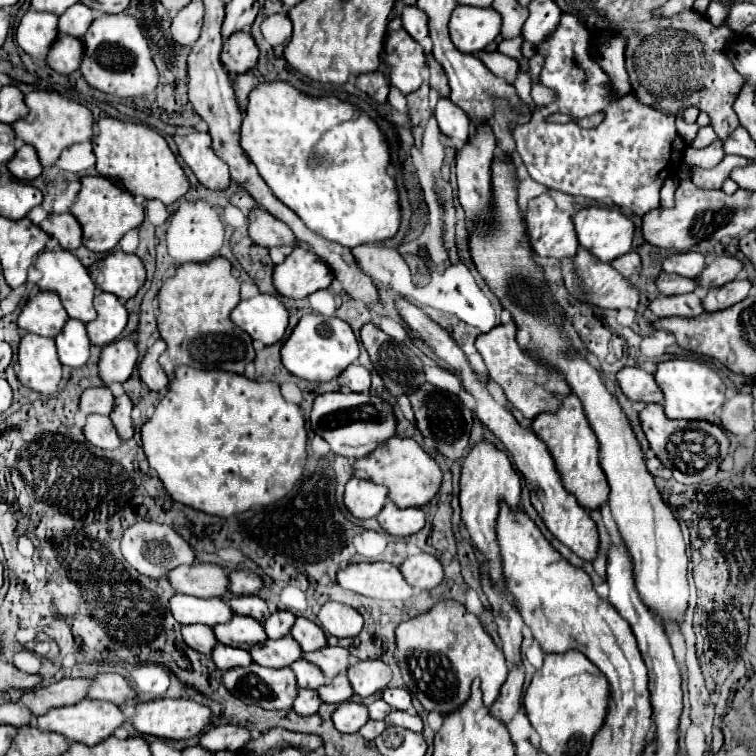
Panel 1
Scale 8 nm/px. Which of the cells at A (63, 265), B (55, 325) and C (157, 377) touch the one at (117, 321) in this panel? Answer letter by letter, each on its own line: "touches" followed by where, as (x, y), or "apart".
A: touches (94, 309)
B: apart
C: apart

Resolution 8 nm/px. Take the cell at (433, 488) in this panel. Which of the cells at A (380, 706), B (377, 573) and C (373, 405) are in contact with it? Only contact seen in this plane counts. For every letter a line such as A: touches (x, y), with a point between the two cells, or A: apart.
A: apart
B: apart
C: touches (374, 449)

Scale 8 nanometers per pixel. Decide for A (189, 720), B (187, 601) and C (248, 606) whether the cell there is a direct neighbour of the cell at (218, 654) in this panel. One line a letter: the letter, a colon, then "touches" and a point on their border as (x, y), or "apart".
A: apart
B: apart
C: apart

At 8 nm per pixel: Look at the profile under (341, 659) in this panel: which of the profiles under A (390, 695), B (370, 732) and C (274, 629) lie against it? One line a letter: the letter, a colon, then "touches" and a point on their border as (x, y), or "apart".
A: apart
B: apart
C: apart

